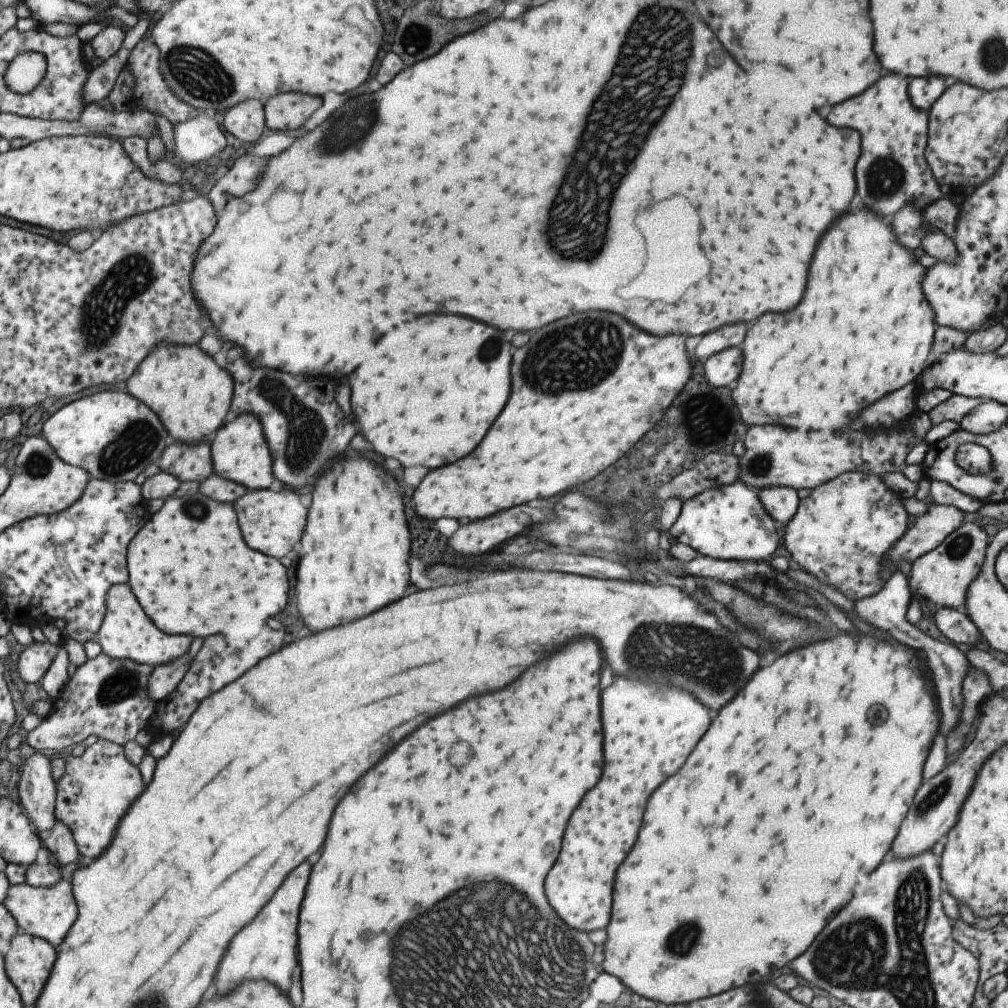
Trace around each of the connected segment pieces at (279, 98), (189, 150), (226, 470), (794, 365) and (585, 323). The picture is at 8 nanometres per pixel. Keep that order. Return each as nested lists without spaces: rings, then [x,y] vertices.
[[[277,94],[265,102],[264,121],[271,132],[297,128],[321,106],[321,98],[305,94]]]
[[[196,113],[188,120],[173,123],[173,152],[169,158],[179,167],[188,164],[195,167],[218,156],[225,148],[226,140],[212,114]]]
[[[237,414],[229,416],[223,426],[208,440],[212,473],[225,480],[231,480],[249,491],[269,488],[273,480],[271,472],[271,456],[261,430],[261,422],[253,414]]]
[[[861,208],[857,214],[845,214],[845,216],[841,216],[841,220],[835,220],[831,224],[829,232],[825,232],[825,236],[821,236],[821,240],[817,244],[817,252],[813,252],[813,260],[809,266],[809,280],[807,280],[805,296],[803,296],[801,304],[797,304],[797,308],[793,308],[793,312],[787,312],[787,314],[759,316],[749,326],[745,340],[739,347],[741,356],[743,356],[743,366],[741,366],[741,372],[735,382],[735,388],[731,392],[731,400],[735,402],[735,408],[739,412],[741,422],[745,424],[745,428],[749,428],[751,424],[779,424],[777,418],[789,418],[787,428],[791,426],[791,428],[797,428],[799,432],[821,432],[821,436],[833,436],[833,432],[837,428],[845,428],[851,418],[857,418],[863,408],[867,408],[869,404],[877,402],[879,398],[883,398],[919,378],[927,365],[934,334],[934,315],[923,298],[921,286],[919,286],[919,278],[924,273],[925,268],[911,256],[909,250],[899,248],[899,244],[895,244],[895,240],[891,236],[891,228],[887,224],[883,224],[881,220],[877,220],[877,216],[869,216],[869,212],[865,212]]]
[[[581,312],[581,314],[571,314],[571,316],[567,316],[567,318],[561,318],[561,320],[557,320],[557,322],[551,322],[551,324],[547,324],[547,326],[541,326],[539,330],[535,330],[533,334],[531,334],[531,338],[527,340],[527,344],[523,344],[521,348],[517,348],[515,352],[513,352],[513,356],[511,356],[511,366],[509,366],[509,376],[511,376],[511,390],[509,390],[509,398],[507,398],[507,402],[505,402],[505,406],[503,406],[503,410],[501,410],[501,414],[497,416],[497,420],[491,424],[491,428],[487,430],[487,434],[485,434],[485,438],[477,444],[477,448],[469,454],[469,456],[465,456],[465,458],[461,458],[461,460],[457,460],[457,462],[453,462],[453,464],[449,464],[449,466],[443,466],[443,468],[437,468],[437,470],[429,470],[425,476],[423,476],[423,480],[419,482],[419,486],[415,488],[415,492],[413,492],[413,508],[415,508],[415,514],[417,516],[421,516],[421,518],[425,518],[425,520],[437,520],[437,518],[453,518],[453,520],[461,520],[461,518],[465,518],[465,520],[469,520],[469,522],[473,522],[473,520],[481,520],[481,518],[487,518],[487,516],[491,516],[491,514],[497,514],[497,512],[501,512],[501,510],[507,510],[507,508],[511,508],[511,506],[517,506],[517,504],[525,504],[525,502],[529,502],[529,500],[537,500],[537,498],[551,498],[551,496],[557,496],[557,494],[561,494],[561,492],[565,492],[565,490],[571,490],[573,486],[579,486],[579,484],[583,484],[585,480],[589,480],[589,478],[593,478],[595,474],[599,474],[601,470],[605,470],[607,466],[611,466],[617,458],[621,458],[649,428],[653,428],[653,424],[661,418],[661,414],[663,414],[663,410],[671,404],[671,400],[677,396],[677,392],[683,388],[683,384],[687,382],[687,378],[689,378],[689,362],[687,362],[687,356],[685,356],[685,348],[683,348],[683,340],[685,340],[685,336],[681,336],[681,334],[671,334],[671,336],[663,336],[663,338],[657,336],[651,336],[651,334],[645,334],[643,330],[639,330],[639,328],[635,328],[635,326],[629,326],[629,322],[625,322],[621,316],[617,316],[617,314],[609,314],[609,312]]]

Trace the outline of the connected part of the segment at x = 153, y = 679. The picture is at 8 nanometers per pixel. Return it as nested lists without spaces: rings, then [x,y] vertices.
[[[187,656],[173,660],[170,664],[153,667],[146,683],[146,698],[151,703],[168,696],[184,678],[187,670]]]

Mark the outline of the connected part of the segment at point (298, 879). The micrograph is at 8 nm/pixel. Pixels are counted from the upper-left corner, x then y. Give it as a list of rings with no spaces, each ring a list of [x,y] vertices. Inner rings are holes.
[[[303,862],[299,864],[299,868],[289,872],[289,876],[281,882],[277,892],[259,910],[259,914],[231,938],[231,942],[227,944],[219,960],[219,966],[213,978],[217,996],[229,994],[245,980],[265,980],[273,984],[281,994],[287,994],[291,986],[291,972],[293,972],[293,966],[297,964],[297,956],[295,956],[297,914],[299,914],[299,904],[303,900],[307,876],[309,876],[309,862]]]

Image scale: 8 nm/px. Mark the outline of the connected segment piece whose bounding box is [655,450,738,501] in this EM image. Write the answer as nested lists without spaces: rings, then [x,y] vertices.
[[[722,450],[707,453],[703,460],[697,462],[697,466],[683,470],[665,482],[655,492],[655,498],[679,498],[684,501],[703,490],[732,484],[736,482],[737,466],[738,458],[733,454],[724,454]]]

